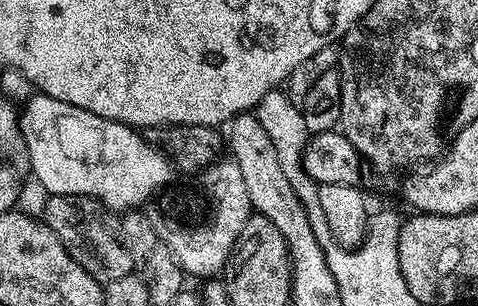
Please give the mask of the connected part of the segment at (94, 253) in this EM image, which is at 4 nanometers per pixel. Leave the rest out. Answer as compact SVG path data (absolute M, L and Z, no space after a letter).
M50 195L45 198L46 226L64 243L68 255L88 271L97 281L107 283L135 272L130 249L124 247L119 226L112 218L111 210L100 201L84 195Z

